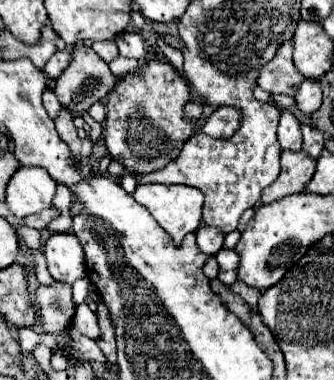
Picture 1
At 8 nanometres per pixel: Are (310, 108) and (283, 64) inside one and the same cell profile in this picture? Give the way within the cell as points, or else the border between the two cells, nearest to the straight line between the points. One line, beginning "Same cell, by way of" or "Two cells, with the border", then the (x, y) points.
Two cells, with the border (294, 96), (294, 94), (297, 92), (297, 89), (299, 89), (299, 85), (301, 85), (301, 83), (304, 80)

